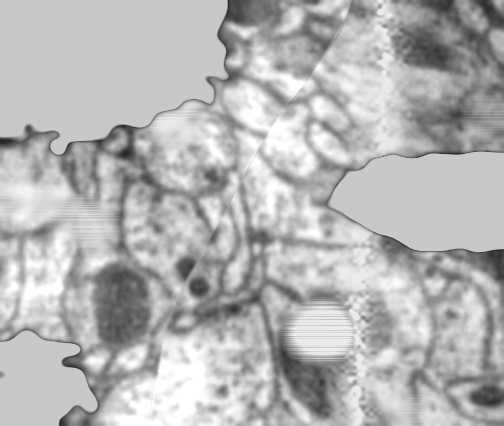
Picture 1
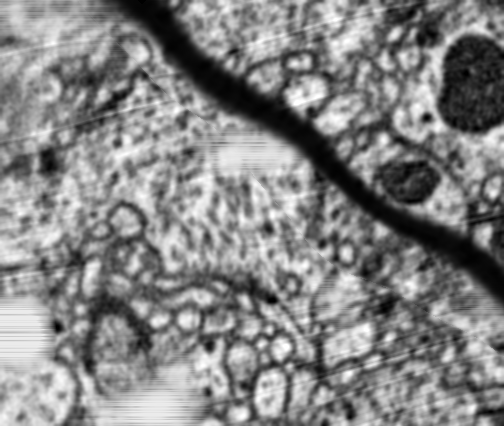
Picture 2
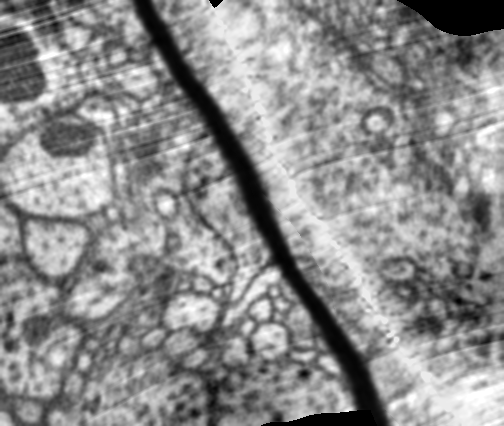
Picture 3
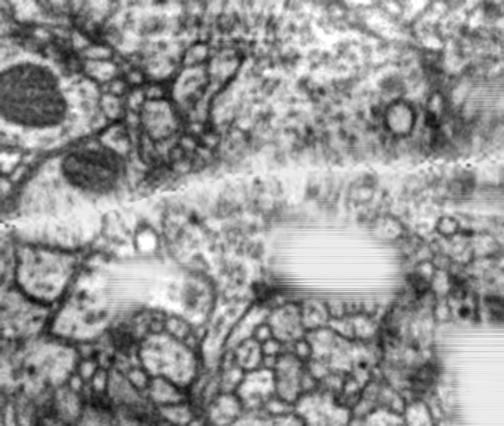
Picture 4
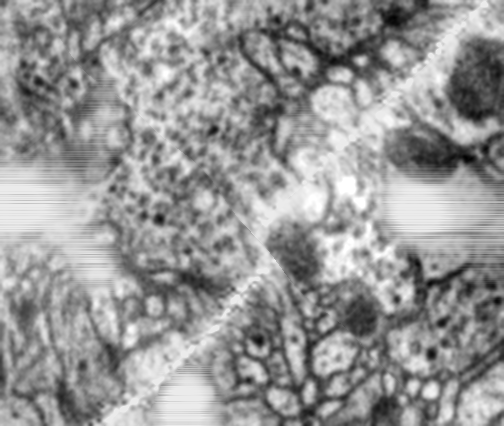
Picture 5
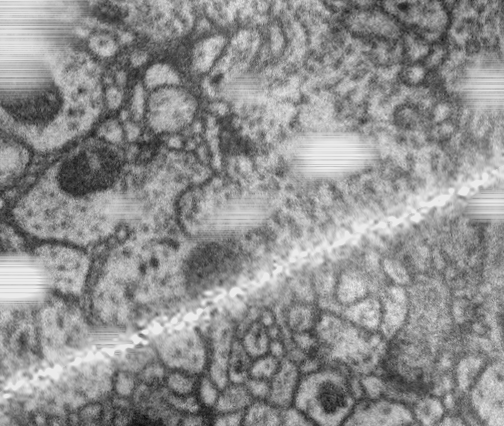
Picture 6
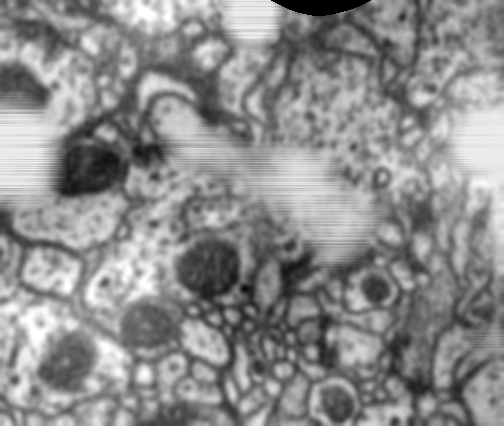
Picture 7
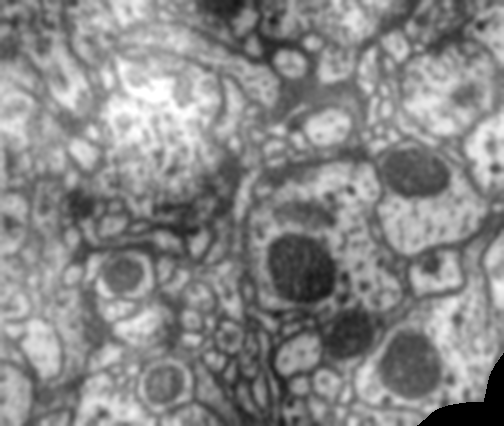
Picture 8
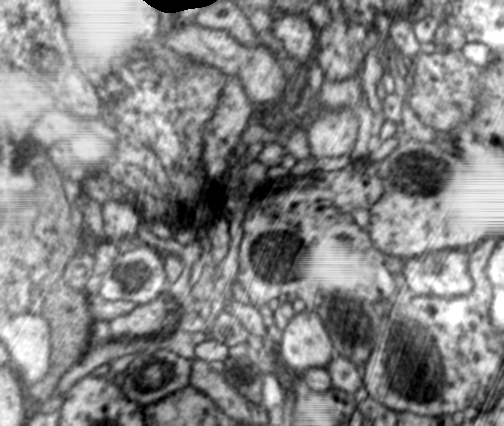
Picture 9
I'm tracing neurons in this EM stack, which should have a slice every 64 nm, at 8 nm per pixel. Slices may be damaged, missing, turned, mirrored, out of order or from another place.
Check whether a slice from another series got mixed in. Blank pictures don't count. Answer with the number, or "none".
1

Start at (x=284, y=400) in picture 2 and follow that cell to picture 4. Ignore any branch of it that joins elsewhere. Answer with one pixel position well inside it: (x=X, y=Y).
(x=255, y=389)

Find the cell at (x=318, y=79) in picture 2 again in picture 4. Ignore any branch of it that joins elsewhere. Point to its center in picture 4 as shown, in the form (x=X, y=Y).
(x=187, y=86)

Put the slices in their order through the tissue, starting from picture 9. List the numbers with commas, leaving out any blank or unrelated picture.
9, 8, 7, 6, 5, 4, 3, 2

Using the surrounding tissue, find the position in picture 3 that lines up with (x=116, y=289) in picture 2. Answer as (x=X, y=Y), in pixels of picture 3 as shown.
(x=410, y=320)

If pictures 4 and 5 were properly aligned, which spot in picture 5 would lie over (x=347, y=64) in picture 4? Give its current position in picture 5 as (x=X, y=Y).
(x=144, y=62)

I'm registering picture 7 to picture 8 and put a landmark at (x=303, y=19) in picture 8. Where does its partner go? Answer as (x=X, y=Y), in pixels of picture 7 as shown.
(x=207, y=3)

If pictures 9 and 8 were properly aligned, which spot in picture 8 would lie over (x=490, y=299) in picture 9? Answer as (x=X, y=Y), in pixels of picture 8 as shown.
(x=480, y=292)

